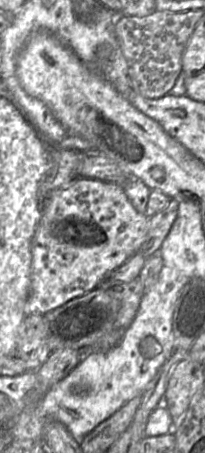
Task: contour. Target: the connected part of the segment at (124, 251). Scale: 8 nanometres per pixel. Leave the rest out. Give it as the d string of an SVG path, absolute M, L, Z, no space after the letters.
M74 178L56 188L42 207L32 240L32 264L25 314L43 315L96 289L105 277L138 253L149 217L139 213L121 185Z

